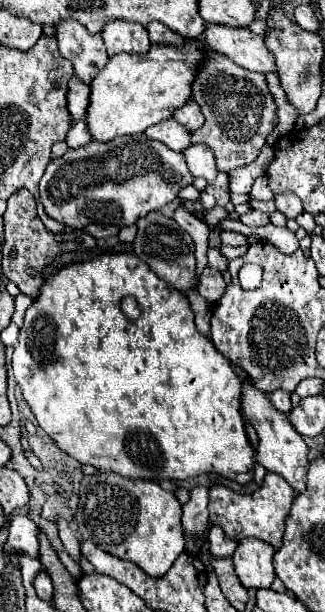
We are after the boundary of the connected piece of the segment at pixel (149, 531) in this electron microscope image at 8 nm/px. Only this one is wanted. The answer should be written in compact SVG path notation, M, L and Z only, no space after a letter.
M101 471L81 481L75 513L81 537L107 553L129 559L151 577L161 577L185 551L181 505L173 493L145 479L127 479L113 471Z

